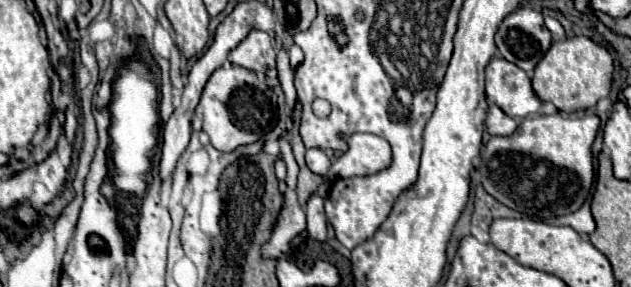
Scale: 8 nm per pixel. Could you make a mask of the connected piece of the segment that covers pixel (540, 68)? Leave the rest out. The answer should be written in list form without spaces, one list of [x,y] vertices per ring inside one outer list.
[[[579,35],[573,39],[555,41],[549,47],[545,57],[535,67],[531,85],[543,103],[553,103],[561,113],[575,113],[595,107],[595,103],[601,97],[609,95],[611,73],[613,73],[611,53],[605,47],[593,43],[589,37]]]

